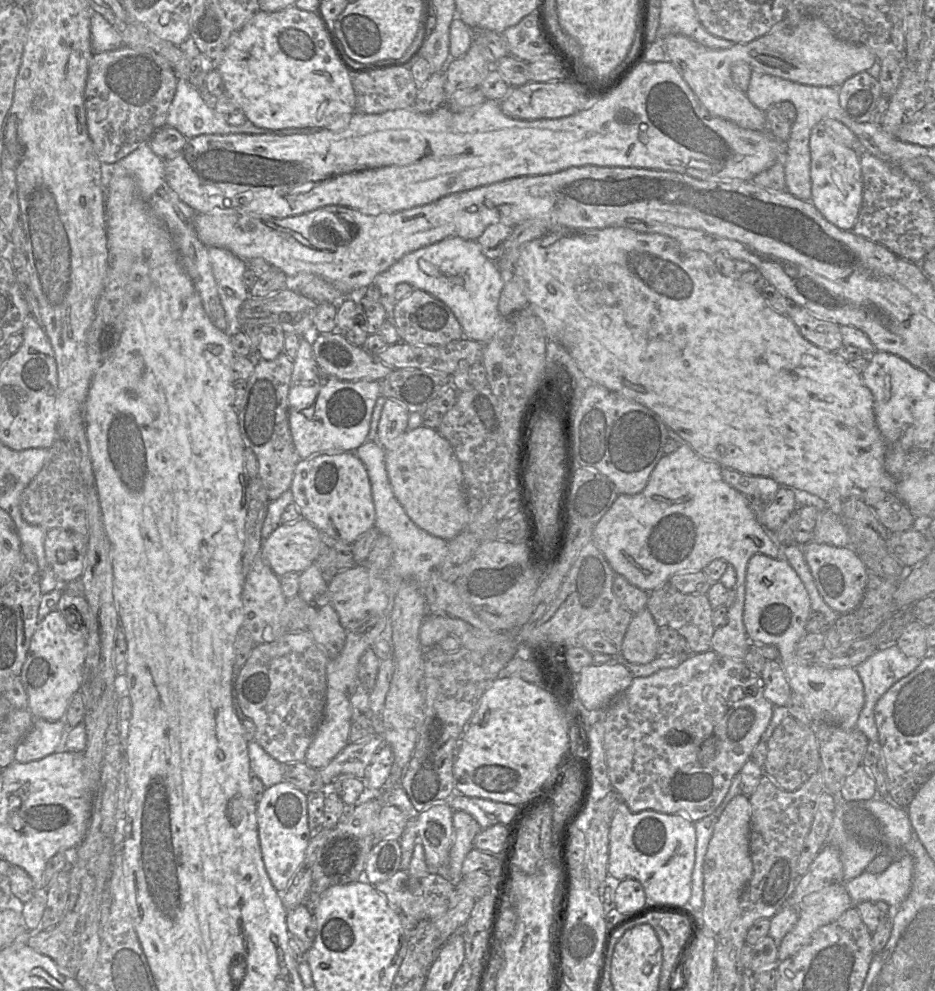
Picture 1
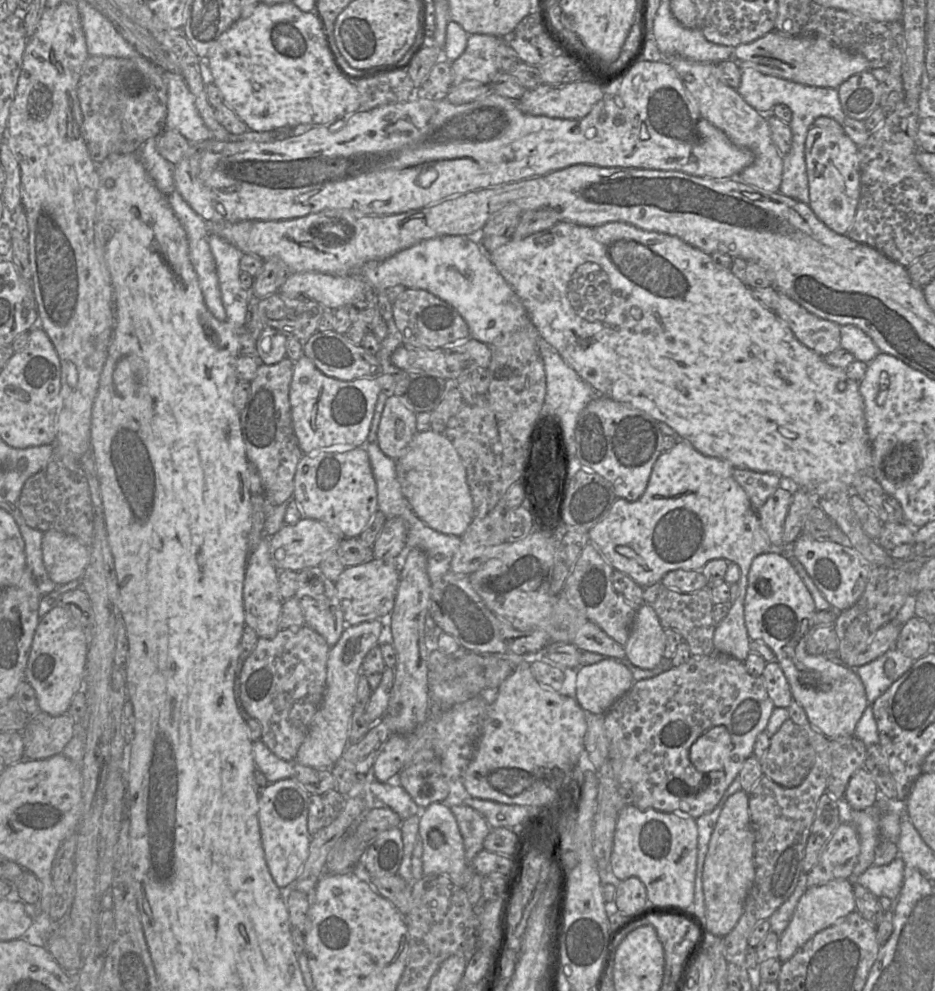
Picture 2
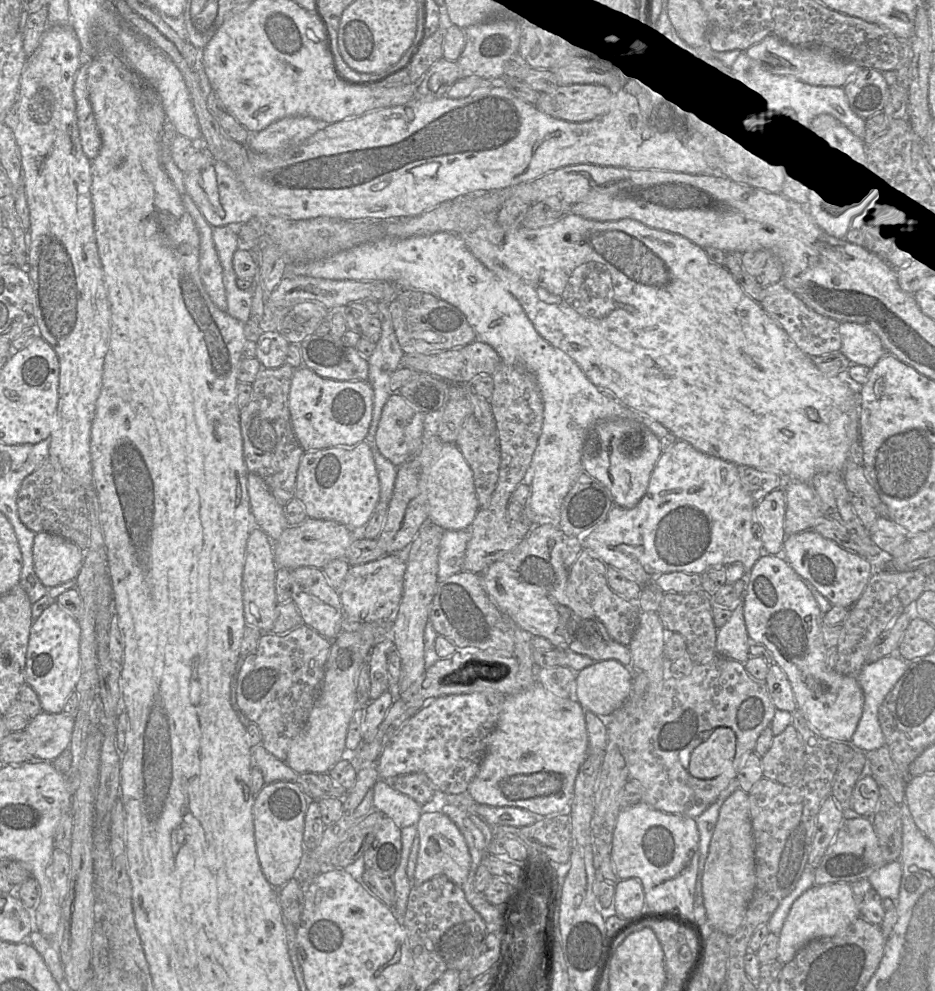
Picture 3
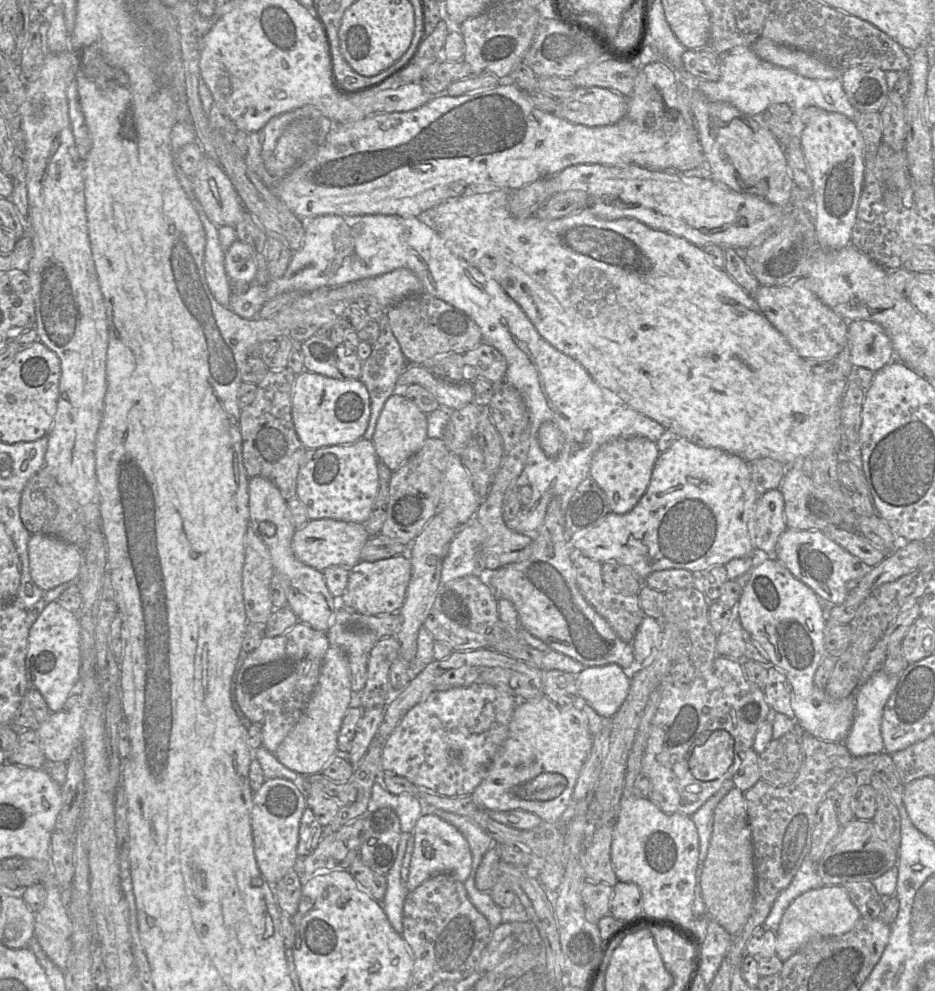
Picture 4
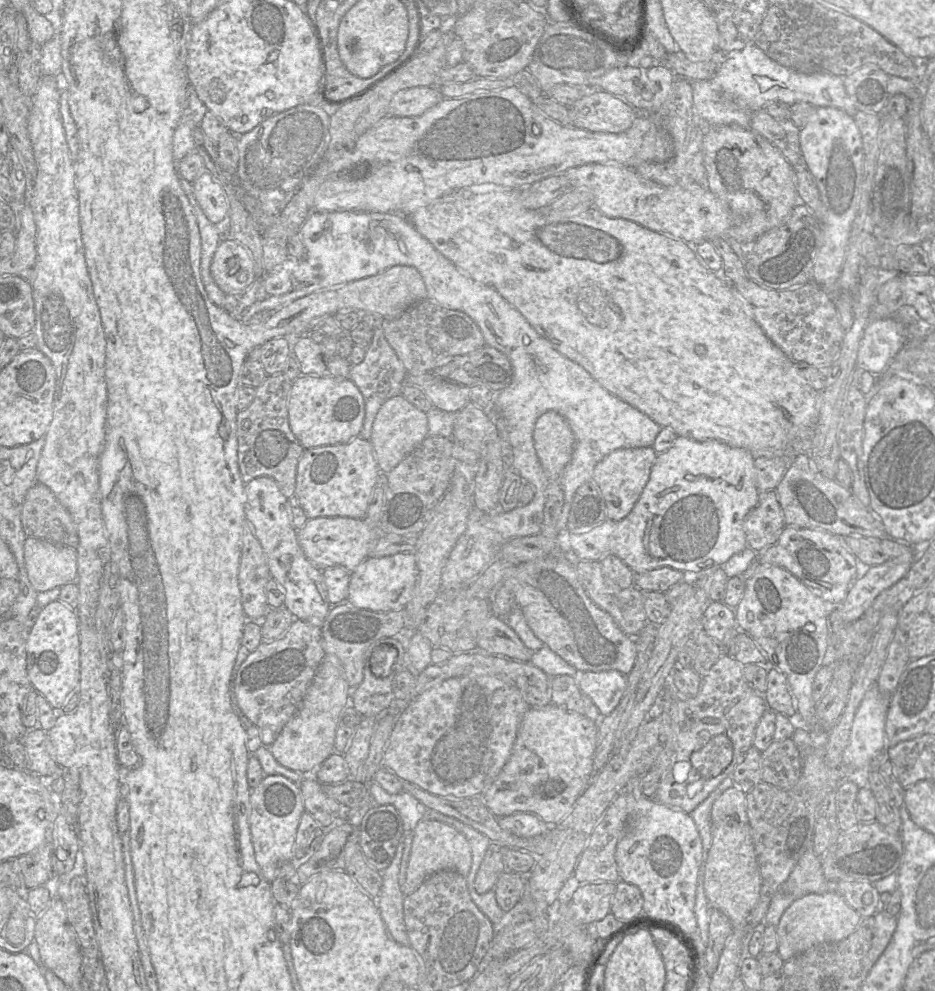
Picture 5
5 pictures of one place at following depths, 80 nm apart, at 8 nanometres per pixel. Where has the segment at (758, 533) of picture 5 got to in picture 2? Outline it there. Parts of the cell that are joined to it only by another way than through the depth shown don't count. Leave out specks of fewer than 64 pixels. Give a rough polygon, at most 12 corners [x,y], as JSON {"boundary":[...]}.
{"boundary":[[778,487],[757,511],[774,548],[783,527],[792,493]]}

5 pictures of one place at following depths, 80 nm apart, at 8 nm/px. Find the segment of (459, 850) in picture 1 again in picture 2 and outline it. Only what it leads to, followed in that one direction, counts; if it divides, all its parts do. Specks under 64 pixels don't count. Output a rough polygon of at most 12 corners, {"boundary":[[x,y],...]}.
{"boundary":[[467,805],[450,808],[465,848],[464,885],[474,875],[472,861],[492,830]]}

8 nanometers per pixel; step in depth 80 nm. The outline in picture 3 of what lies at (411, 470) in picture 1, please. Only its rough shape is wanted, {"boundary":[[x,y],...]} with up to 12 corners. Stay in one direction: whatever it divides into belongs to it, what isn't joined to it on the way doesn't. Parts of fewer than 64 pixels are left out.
{"boundary":[[424,434],[417,455],[428,519],[469,529],[479,510],[458,447]]}

